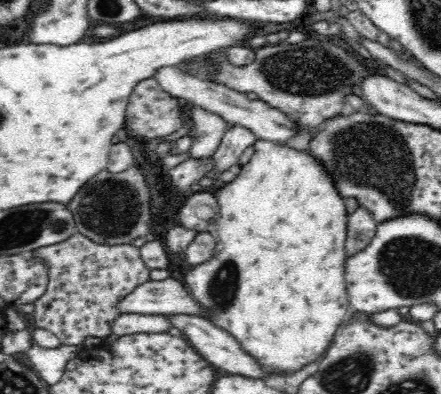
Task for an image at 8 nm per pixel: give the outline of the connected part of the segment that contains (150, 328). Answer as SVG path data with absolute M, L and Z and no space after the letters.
M135 312L119 315L112 324L112 334L125 336L137 333L168 333L173 327L165 314L137 314Z

